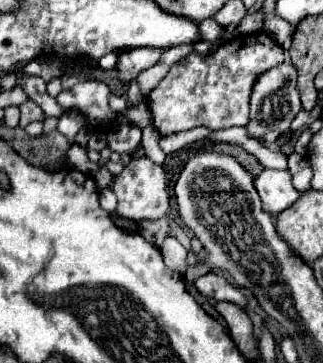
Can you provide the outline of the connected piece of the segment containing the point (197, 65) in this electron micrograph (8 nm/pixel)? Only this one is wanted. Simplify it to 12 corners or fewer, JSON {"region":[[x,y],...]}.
{"region":[[266,32],[176,62],[148,94],[162,136],[246,126]]}

